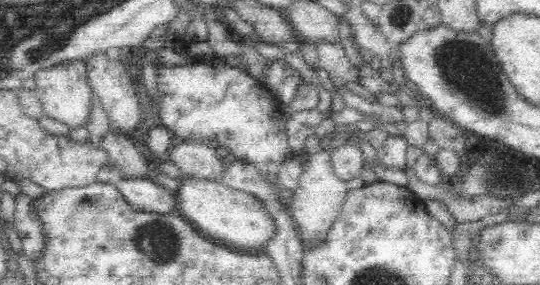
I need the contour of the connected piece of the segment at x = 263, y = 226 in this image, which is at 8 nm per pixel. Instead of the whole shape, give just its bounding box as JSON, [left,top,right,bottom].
[174,176,278,255]

